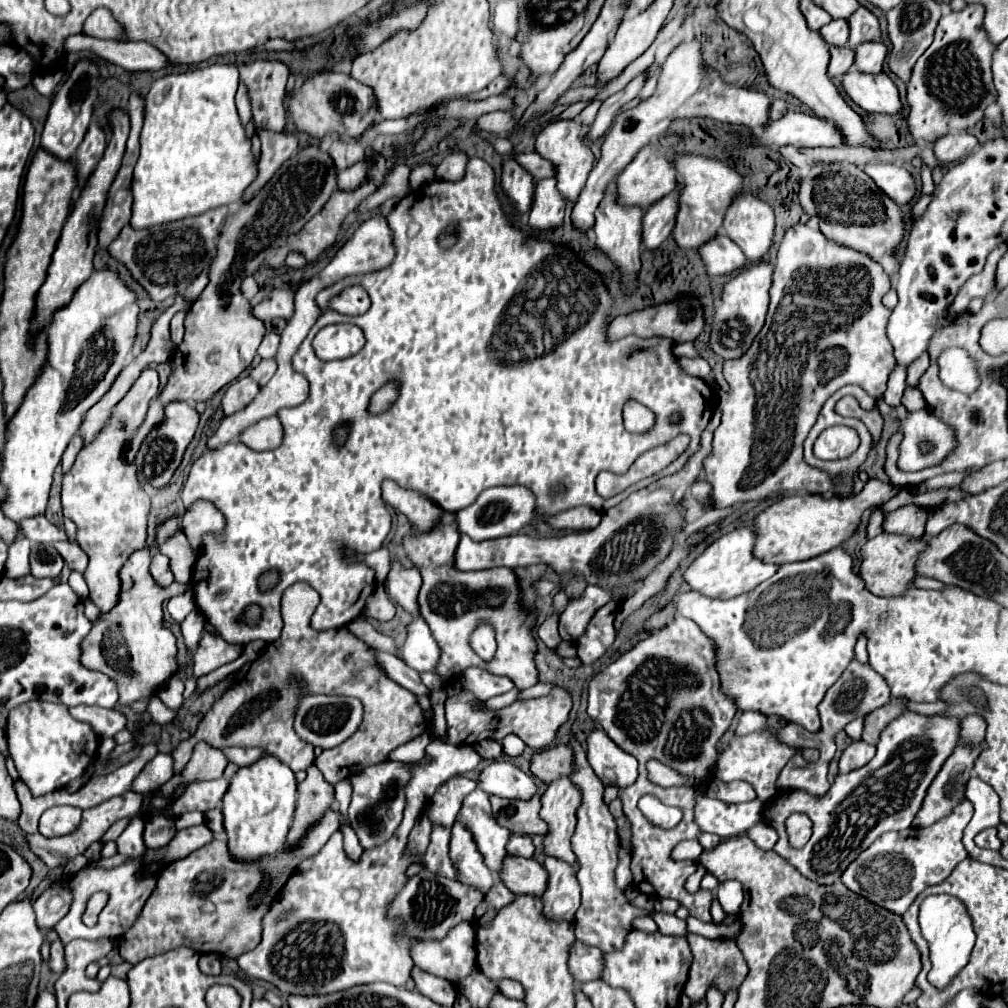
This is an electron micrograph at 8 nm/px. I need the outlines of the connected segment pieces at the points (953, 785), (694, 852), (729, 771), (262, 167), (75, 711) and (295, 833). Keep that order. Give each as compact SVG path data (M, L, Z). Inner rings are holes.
M956 747L954 749L954 753L946 759L946 765L942 765L938 777L932 781L924 797L922 809L914 817L916 827L928 827L936 823L944 815L948 815L958 805L958 801L962 801L966 781L970 777L972 765L980 751L982 747L978 749Z
M696 839L684 840L674 847L671 857L675 861L696 861L700 853L702 853L702 847L700 847L700 843Z
M768 717L766 727L760 729L758 733L748 733L746 737L732 737L728 749L722 751L716 761L714 777L720 781L736 781L736 779L748 781L754 787L758 799L768 801L776 793L774 783L780 769L790 761L790 757L794 757L794 753L798 753L798 749L790 749L790 745L782 745L782 741L778 741L776 733L784 725L786 721L782 721L780 717Z
M256 127L256 133L262 141L262 155L258 161L258 177L254 183L248 185L246 193L242 195L242 203L252 199L268 181L270 177L278 171L278 167L290 159L298 151L298 133L284 135L284 133L274 133Z
M76 705L68 709L70 715L78 721L88 721L92 729L100 737L114 737L122 729L126 729L126 717L118 709L100 709L100 707L88 707L88 705Z
M310 765L306 773L308 777L302 783L298 783L298 801L296 801L294 821L288 831L284 849L296 847L312 829L312 825L318 819L322 819L324 813L334 803L334 787L328 781L324 781L316 765Z

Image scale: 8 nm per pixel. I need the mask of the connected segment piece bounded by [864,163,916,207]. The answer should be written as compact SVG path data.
M878 163L878 165L868 165L864 171L900 207L906 205L914 197L914 193L916 193L912 175L904 167L880 165Z

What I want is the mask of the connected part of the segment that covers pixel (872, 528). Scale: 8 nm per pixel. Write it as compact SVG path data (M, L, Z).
M874 511L872 517L870 517L870 523L866 527L866 537L876 537L878 533L882 533L882 519L884 519L884 513L882 511Z

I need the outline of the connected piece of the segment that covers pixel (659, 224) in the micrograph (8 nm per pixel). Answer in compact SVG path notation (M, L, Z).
M678 189L650 205L642 219L642 245L646 251L656 251L670 237L678 211Z

